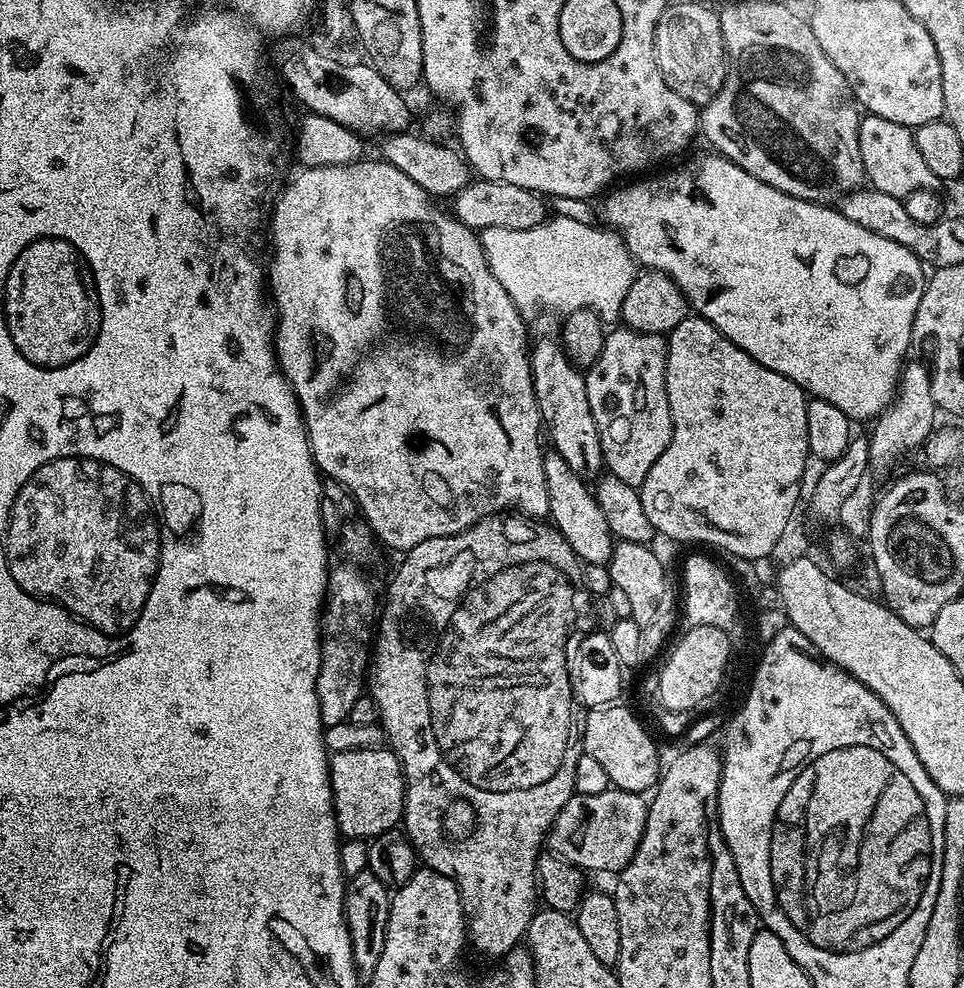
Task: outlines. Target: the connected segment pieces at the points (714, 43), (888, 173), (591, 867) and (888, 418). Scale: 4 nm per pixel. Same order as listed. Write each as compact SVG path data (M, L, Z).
M669 3L654 34L656 65L670 90L682 94L691 104L708 104L724 84L726 53L720 17L704 4Z
M871 114L865 115L858 126L858 154L862 154L867 183L882 190L882 194L903 200L914 194L914 190L933 190L937 187L935 174L926 167L926 161L916 149L915 131L906 126L898 126L898 122L889 122L886 118Z
M609 786L602 794L573 794L556 816L546 844L555 855L574 866L592 872L619 874L634 858L646 830L649 801L641 793Z
M909 359L900 373L900 383L896 385L896 396L885 412L875 417L872 432L867 433L870 446L870 468L873 473L884 476L896 460L908 456L912 451L923 449L926 438L938 427L938 409L930 394L932 377L929 369L918 361Z

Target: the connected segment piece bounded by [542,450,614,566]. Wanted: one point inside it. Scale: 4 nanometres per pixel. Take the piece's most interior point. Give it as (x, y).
(572, 507)

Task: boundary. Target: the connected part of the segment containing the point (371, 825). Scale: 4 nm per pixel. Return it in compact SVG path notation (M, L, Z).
M392 749L346 750L331 753L328 777L332 787L332 805L341 837L363 840L391 832L404 819L404 771Z

